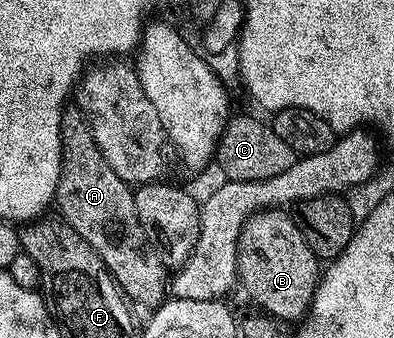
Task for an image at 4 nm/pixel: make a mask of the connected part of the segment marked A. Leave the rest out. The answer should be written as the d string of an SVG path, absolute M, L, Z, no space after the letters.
M67 109L62 116L62 167L60 168L60 180L56 195L56 210L60 213L61 221L67 222L73 230L100 256L100 260L106 266L119 290L127 299L135 298L138 302L154 308L167 297L168 294L168 270L158 259L158 253L150 247L150 241L144 236L144 228L140 228L140 220L136 216L136 204L134 203L134 190L131 183L120 180L116 172L104 160L100 148L94 139L94 133L86 115L81 109Z

